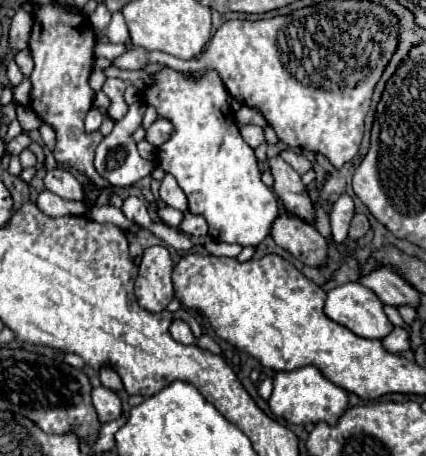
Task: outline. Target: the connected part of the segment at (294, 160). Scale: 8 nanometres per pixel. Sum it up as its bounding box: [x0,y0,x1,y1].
[279,151,311,175]

